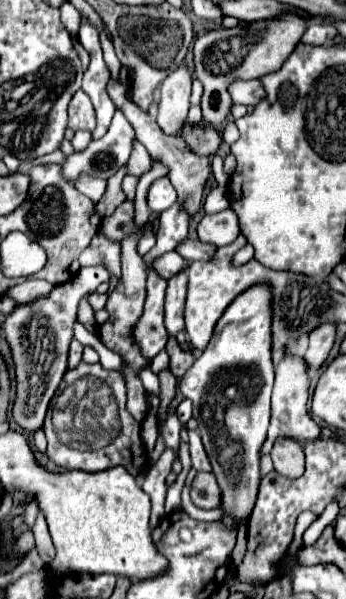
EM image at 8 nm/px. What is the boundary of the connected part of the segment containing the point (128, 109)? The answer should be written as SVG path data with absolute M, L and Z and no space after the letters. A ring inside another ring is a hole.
M109 80L109 82L107 82L107 92L109 92L109 98L113 100L115 108L121 110L121 112L125 114L125 118L133 124L133 128L135 128L135 132L137 132L137 140L149 150L151 158L157 158L157 162L163 162L163 166L167 166L167 170L169 170L167 178L169 178L171 184L175 186L175 190L177 190L179 200L183 202L183 206L185 206L185 208L189 210L189 214L193 216L193 214L201 208L203 186L205 186L205 180L211 176L211 162L209 162L209 158L193 154L193 152L187 148L187 144L185 144L185 140L183 140L181 136L165 134L165 132L157 126L155 118L151 118L149 112L141 110L141 108L133 102L133 98L129 98L129 86L123 84L121 80Z

